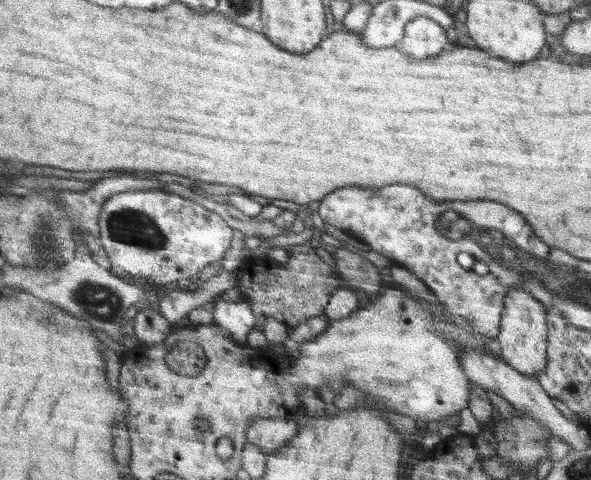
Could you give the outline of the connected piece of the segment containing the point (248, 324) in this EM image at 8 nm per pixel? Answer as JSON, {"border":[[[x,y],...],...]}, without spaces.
{"border":[[[213,299],[213,323],[239,344],[248,345],[247,335],[257,326],[257,318],[249,303],[229,303]]]}

